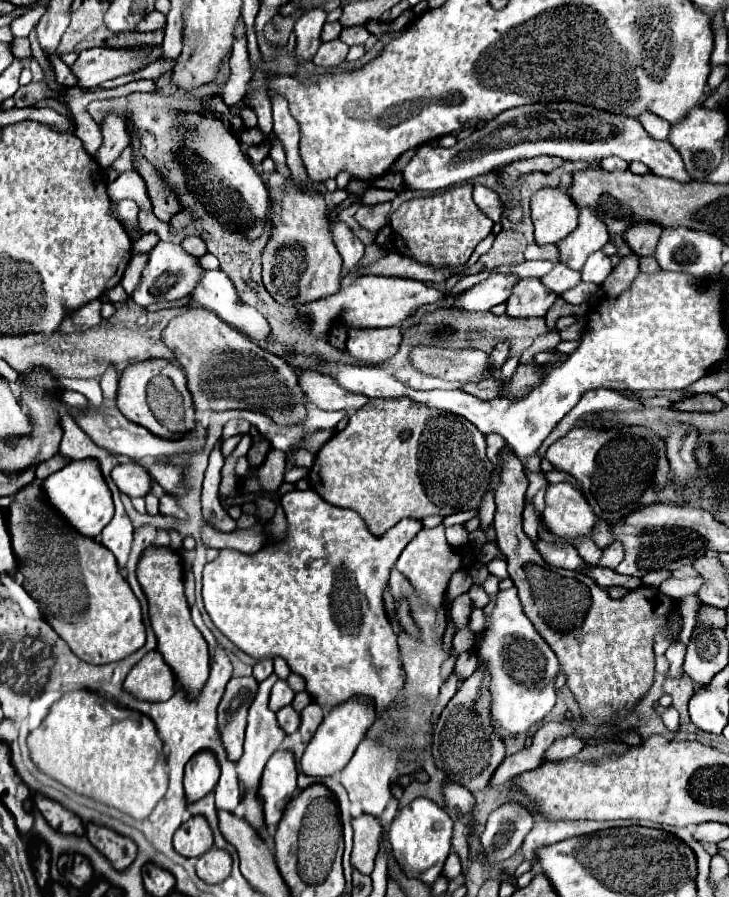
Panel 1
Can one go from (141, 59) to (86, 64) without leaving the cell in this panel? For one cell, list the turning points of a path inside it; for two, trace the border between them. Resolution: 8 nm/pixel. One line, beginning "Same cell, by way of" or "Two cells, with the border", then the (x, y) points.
Same cell, by way of (139, 60)

